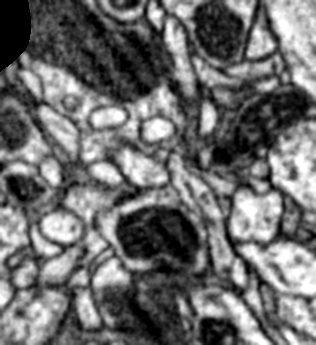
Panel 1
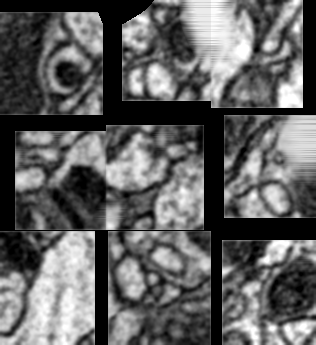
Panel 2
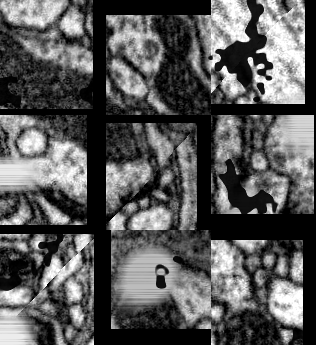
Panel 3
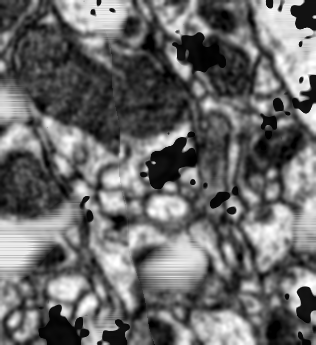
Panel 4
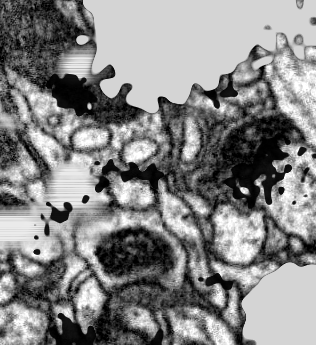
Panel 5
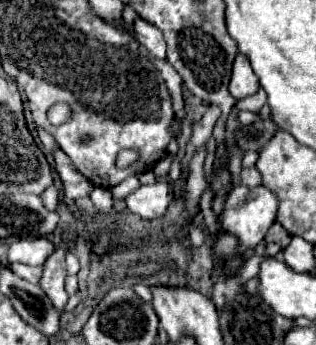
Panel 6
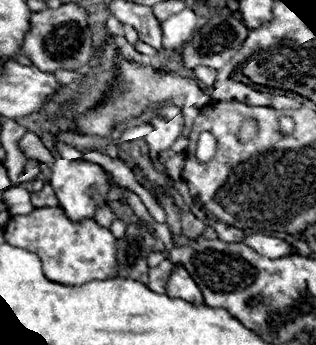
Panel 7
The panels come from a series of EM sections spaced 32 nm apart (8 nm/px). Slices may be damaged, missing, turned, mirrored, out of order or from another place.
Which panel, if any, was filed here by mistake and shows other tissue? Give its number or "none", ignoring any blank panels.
none

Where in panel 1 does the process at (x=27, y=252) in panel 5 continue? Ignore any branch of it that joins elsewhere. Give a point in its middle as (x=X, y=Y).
(x=60, y=226)

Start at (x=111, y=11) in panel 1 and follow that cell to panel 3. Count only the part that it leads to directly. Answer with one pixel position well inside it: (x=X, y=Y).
(x=72, y=22)

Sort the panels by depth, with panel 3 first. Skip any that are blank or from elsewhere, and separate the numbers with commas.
3, 6, 7, 4, 2, 5, 1

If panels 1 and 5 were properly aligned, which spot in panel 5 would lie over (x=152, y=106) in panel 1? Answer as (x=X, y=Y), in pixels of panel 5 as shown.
(x=137, y=127)

